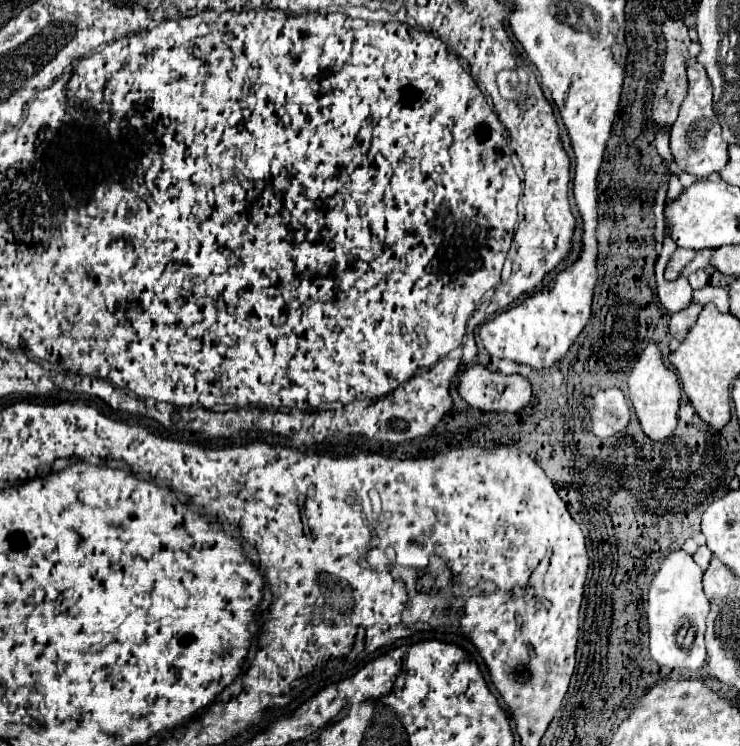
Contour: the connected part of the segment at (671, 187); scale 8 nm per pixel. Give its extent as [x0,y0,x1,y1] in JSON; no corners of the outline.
[666,174,684,204]

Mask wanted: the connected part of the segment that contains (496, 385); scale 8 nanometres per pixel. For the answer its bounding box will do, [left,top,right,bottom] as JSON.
[458,364,532,414]

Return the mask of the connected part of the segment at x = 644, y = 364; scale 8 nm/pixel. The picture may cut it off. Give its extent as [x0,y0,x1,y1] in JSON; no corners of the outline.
[628,342,680,440]

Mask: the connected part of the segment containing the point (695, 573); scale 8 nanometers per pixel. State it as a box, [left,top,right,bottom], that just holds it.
[648,550,710,670]

